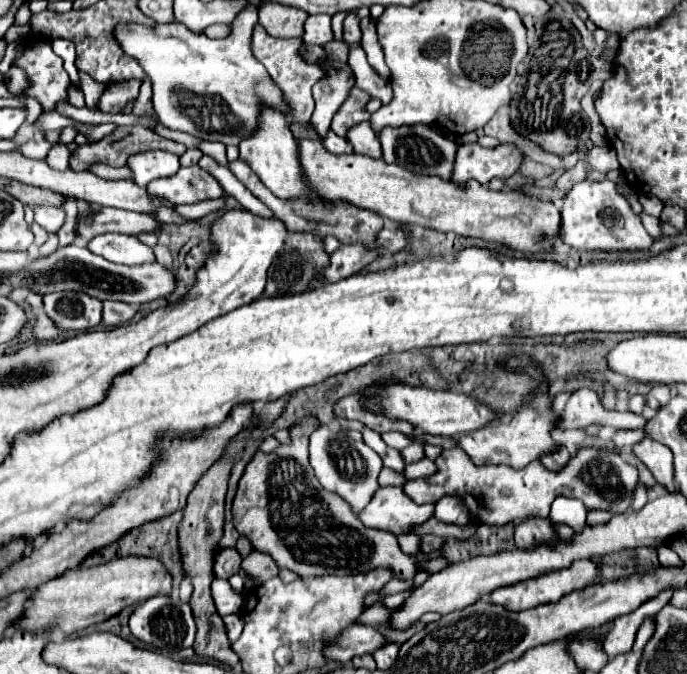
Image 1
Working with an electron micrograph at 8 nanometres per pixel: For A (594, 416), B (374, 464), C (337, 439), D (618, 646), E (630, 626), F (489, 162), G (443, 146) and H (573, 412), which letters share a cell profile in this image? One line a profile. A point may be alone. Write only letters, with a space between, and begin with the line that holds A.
A H
B C
D E
F
G

